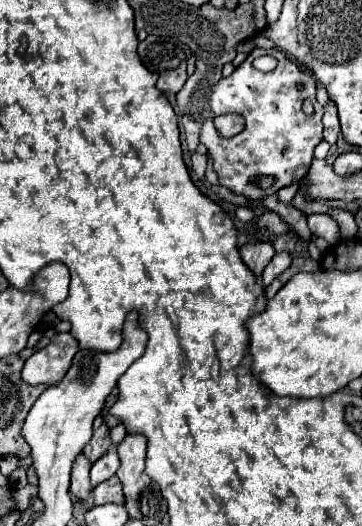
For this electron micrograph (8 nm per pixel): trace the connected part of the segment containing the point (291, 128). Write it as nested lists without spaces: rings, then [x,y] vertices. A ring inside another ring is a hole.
[[[278,48],[252,50],[228,78],[222,78],[216,84],[210,98],[210,108],[212,116],[236,112],[246,120],[246,128],[238,136],[232,136],[228,140],[218,136],[212,118],[208,118],[202,126],[200,142],[206,144],[208,154],[214,158],[214,172],[218,174],[222,186],[250,200],[260,200],[276,194],[284,186],[298,184],[306,176],[314,158],[314,148],[322,142],[324,108],[316,100],[316,78],[310,72],[302,70],[296,62],[288,60]],[[262,54],[272,54],[278,60],[278,66],[272,72],[260,72],[252,66],[252,60]],[[298,84],[304,86],[302,92],[298,90]],[[304,100],[310,100],[314,104],[312,116],[304,114]],[[264,174],[276,178],[276,184],[270,190],[258,190],[250,184],[254,176]]]

